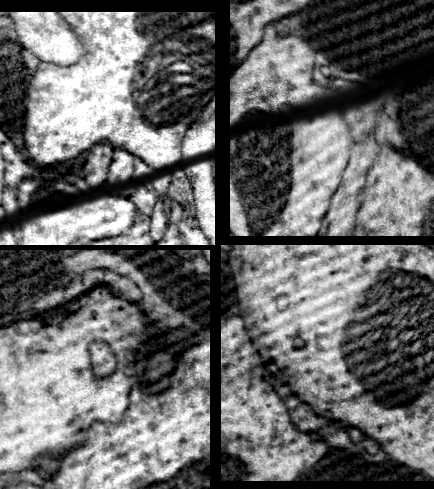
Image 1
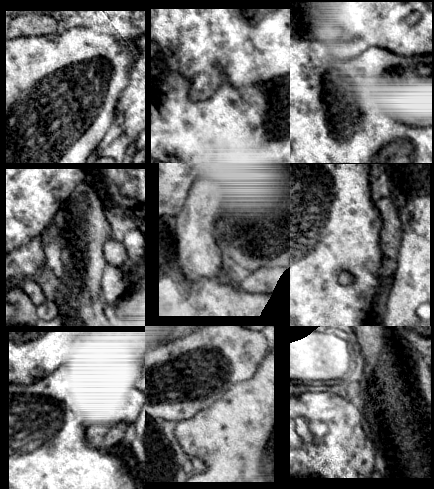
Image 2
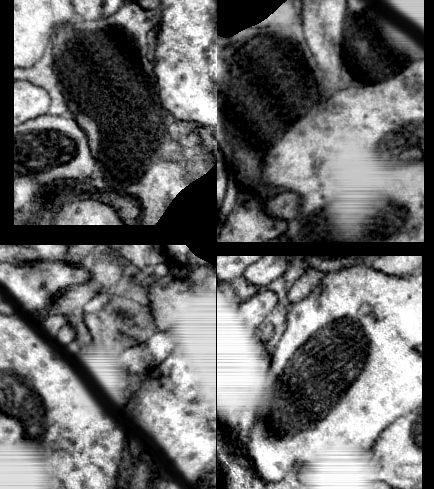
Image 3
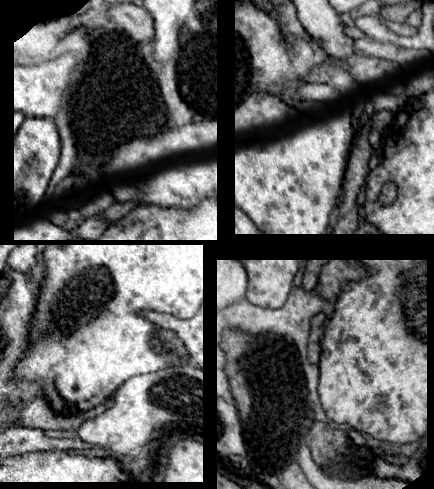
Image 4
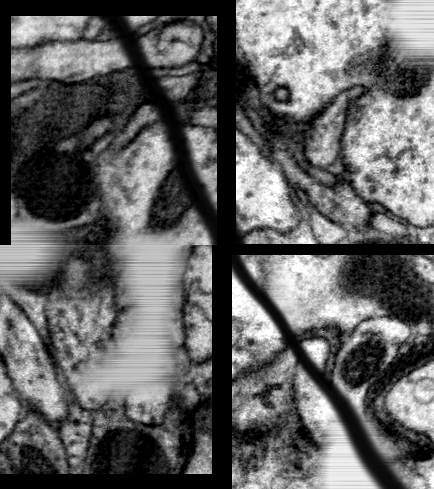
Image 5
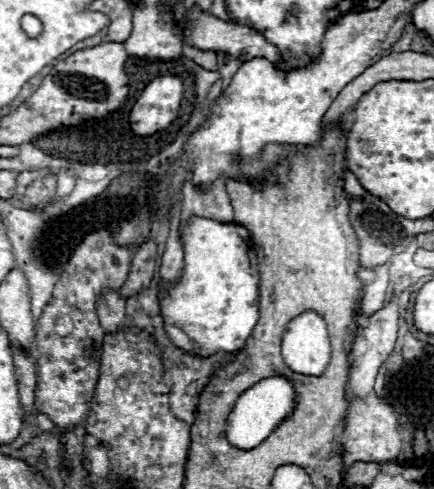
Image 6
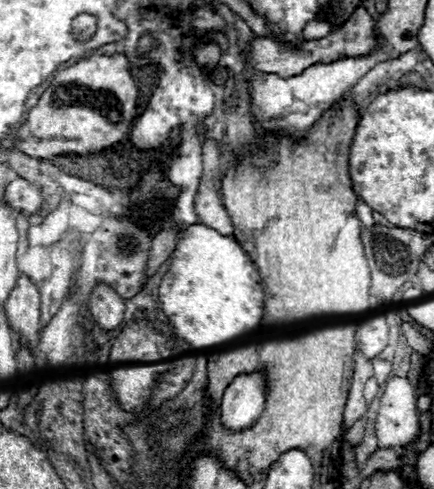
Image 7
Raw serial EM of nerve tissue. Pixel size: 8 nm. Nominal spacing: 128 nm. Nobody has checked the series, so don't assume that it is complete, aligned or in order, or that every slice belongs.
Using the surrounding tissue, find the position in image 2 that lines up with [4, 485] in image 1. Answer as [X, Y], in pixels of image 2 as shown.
[201, 250]

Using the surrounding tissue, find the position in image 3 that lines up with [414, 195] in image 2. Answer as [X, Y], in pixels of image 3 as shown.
[111, 19]

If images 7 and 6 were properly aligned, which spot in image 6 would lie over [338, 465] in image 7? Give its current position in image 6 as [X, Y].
[342, 481]

